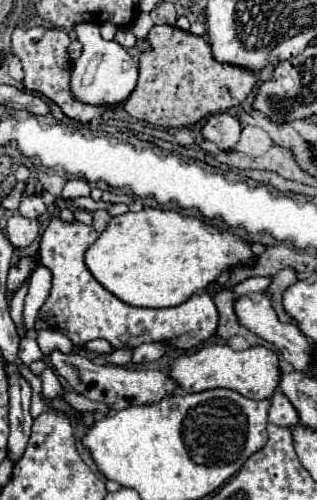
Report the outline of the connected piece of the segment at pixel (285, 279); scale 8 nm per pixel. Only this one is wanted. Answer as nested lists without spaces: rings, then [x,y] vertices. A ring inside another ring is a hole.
[[[282,269],[282,271],[278,271],[278,273],[272,277],[270,287],[266,289],[266,293],[268,293],[270,301],[272,301],[274,311],[278,313],[280,321],[284,321],[284,323],[290,323],[292,317],[290,317],[290,315],[284,311],[284,307],[282,307],[282,295],[284,295],[284,291],[286,291],[290,285],[294,285],[296,281],[298,281],[298,273],[296,273],[294,269]]]

